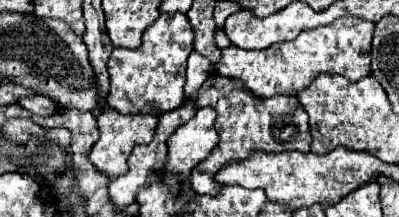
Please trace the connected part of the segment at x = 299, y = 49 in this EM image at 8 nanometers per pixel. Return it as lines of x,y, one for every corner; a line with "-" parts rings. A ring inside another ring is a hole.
340,17
332,25
306,29
296,39
274,43
262,51
246,51
236,45
230,45
222,51
222,59
218,61
216,71
222,77
240,79
244,87
256,97
296,95
298,91
306,89
310,81
320,73
342,75
350,83
356,83
362,77
370,75
372,33
372,21
364,21
358,17

